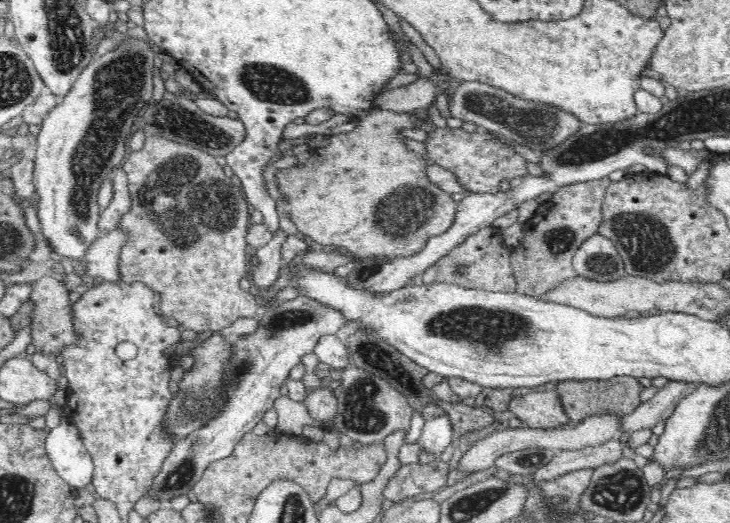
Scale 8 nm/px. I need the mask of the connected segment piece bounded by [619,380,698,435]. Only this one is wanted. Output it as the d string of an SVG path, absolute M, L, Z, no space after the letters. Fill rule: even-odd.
M669 380L648 402L642 402L630 414L621 416L619 435L636 432L642 428L651 429L658 422L664 422L676 410L680 400L692 394L697 386L698 383Z

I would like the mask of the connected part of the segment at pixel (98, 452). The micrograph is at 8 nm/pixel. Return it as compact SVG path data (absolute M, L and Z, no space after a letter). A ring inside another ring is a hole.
M118 280L113 283L104 282L100 285L94 286L91 289L81 290L82 297L73 305L74 316L72 321L76 334L80 336L80 340L74 344L74 347L65 348L61 353L63 356L64 376L68 380L68 401L65 403L65 419L78 427L79 438L82 439L82 444L87 448L88 454L92 459L94 465L93 479L91 484L94 486L95 491L101 496L115 503L133 503L138 499L146 496L147 492L151 489L153 478L161 471L162 461L166 455L172 450L175 445L174 440L162 440L163 435L159 434L158 428L162 428L162 419L166 415L164 408L166 408L166 396L170 396L170 374L168 374L168 350L172 352L177 351L178 345L182 343L179 341L181 338L181 328L171 328L166 325L159 317L160 314L156 312L156 305L154 299L154 292L151 292L146 285L141 283L127 284ZM120 342L131 342L137 348L137 354L130 360L120 359L115 356L117 345Z

